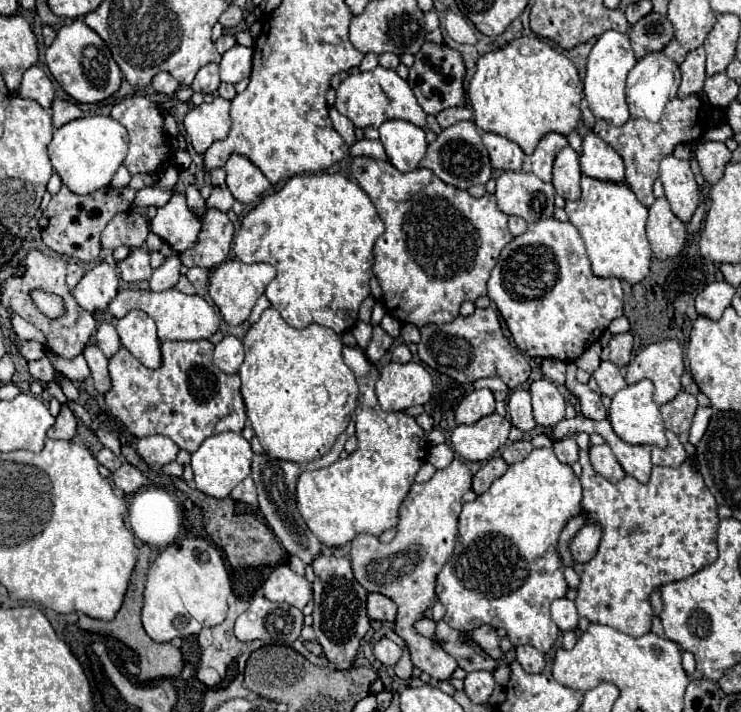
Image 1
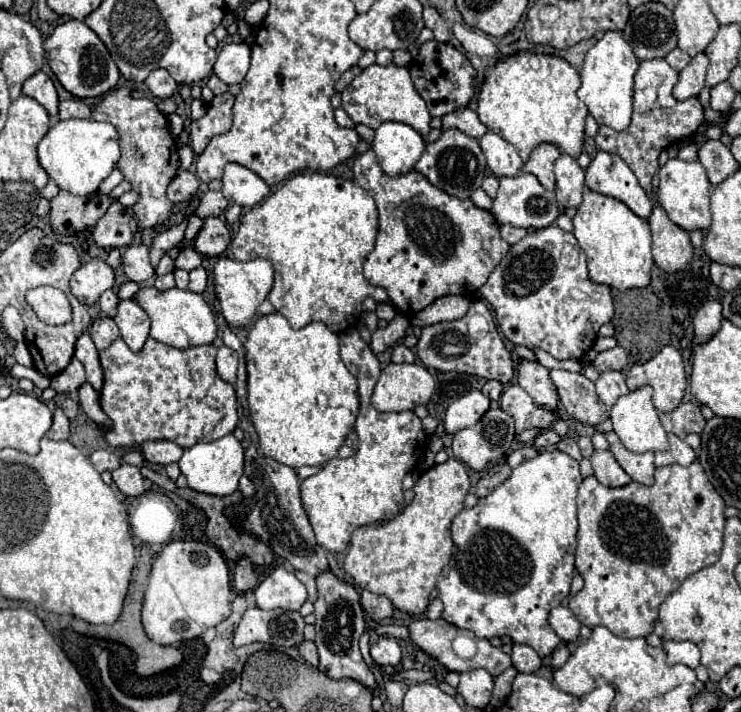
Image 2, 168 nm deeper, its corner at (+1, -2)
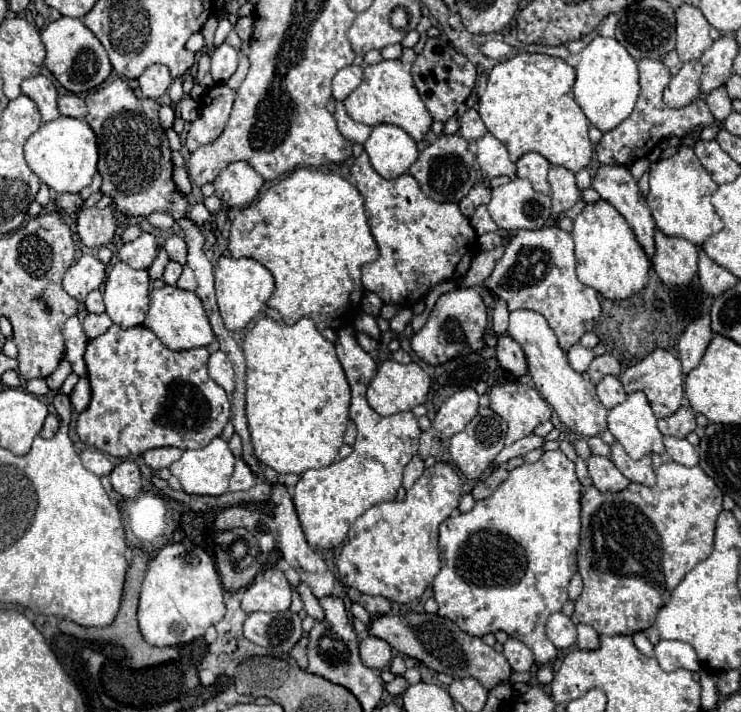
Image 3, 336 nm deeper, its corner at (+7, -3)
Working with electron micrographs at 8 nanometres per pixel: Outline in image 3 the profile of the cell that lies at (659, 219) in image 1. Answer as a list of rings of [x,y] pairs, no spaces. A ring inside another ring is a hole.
[[[655,228],[655,254],[653,270],[665,284],[689,284],[697,274],[697,248],[695,244],[667,236]]]

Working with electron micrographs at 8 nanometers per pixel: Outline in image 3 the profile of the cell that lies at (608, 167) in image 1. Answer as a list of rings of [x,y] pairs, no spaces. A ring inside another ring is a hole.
[[[601,166],[591,180],[591,188],[599,192],[603,200],[613,204],[633,228],[637,242],[647,256],[653,256],[653,230],[655,222],[649,212],[645,196],[639,192],[637,180],[627,166]]]

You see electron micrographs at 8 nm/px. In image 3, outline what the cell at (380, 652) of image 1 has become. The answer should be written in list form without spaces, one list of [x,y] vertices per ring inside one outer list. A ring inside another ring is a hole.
[[[367,636],[365,640],[361,640],[359,644],[359,652],[361,652],[361,660],[365,666],[375,668],[375,670],[383,670],[391,664],[393,652],[391,646],[375,636]]]

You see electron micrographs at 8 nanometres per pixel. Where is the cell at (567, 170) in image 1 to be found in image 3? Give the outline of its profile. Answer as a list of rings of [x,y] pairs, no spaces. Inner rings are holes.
[[[551,166],[549,170],[549,184],[551,184],[551,202],[553,212],[563,214],[579,200],[579,188],[575,184],[575,174],[563,166]]]

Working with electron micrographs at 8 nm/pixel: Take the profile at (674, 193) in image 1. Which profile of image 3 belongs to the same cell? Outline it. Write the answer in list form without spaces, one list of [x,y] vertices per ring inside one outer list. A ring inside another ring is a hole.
[[[679,148],[677,154],[657,162],[649,174],[649,196],[647,204],[655,218],[657,228],[667,236],[685,238],[693,244],[703,244],[709,236],[723,228],[721,218],[715,214],[711,196],[717,184],[711,180],[709,172],[697,160],[693,148]]]

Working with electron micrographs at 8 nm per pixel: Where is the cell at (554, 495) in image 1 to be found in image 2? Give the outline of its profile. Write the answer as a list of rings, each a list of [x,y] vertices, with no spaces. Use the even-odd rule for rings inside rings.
[[[555,449],[541,453],[513,469],[511,477],[501,483],[493,493],[479,499],[473,509],[463,509],[451,523],[453,555],[449,565],[441,571],[437,593],[445,605],[443,619],[473,631],[481,639],[509,635],[513,643],[533,647],[539,657],[547,657],[561,643],[553,633],[547,617],[571,589],[575,575],[575,547],[577,547],[577,489],[583,481],[579,463],[567,453]]]

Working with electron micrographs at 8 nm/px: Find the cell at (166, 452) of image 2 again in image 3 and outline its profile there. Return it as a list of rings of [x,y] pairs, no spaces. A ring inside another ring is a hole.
[[[153,448],[143,454],[143,460],[151,470],[161,470],[161,468],[171,466],[171,462],[179,460],[181,454],[183,454],[183,450],[179,450],[179,448]]]

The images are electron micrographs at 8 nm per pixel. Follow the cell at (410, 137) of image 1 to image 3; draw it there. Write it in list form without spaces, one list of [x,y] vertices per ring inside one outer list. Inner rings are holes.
[[[393,124],[373,126],[373,132],[365,142],[365,152],[369,154],[371,166],[387,180],[405,174],[419,154],[415,140]]]

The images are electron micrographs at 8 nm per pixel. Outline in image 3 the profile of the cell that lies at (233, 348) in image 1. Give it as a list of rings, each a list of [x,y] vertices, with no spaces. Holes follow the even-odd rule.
[[[213,352],[211,358],[209,358],[209,376],[225,388],[227,394],[233,392],[233,386],[235,386],[235,374],[233,374],[233,364],[231,360],[221,352]]]

